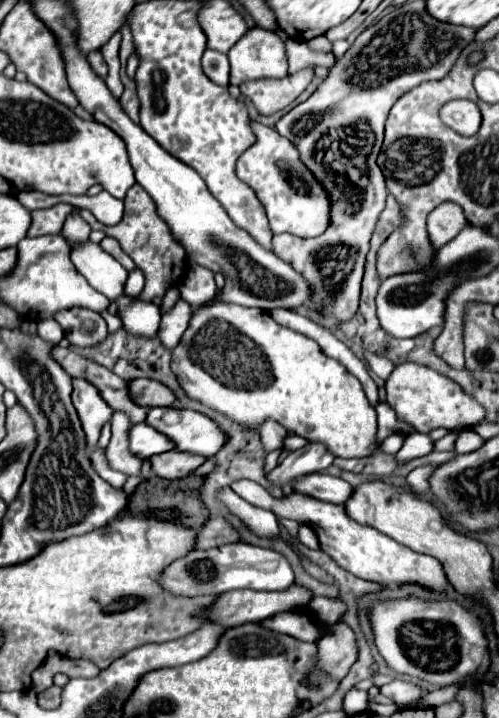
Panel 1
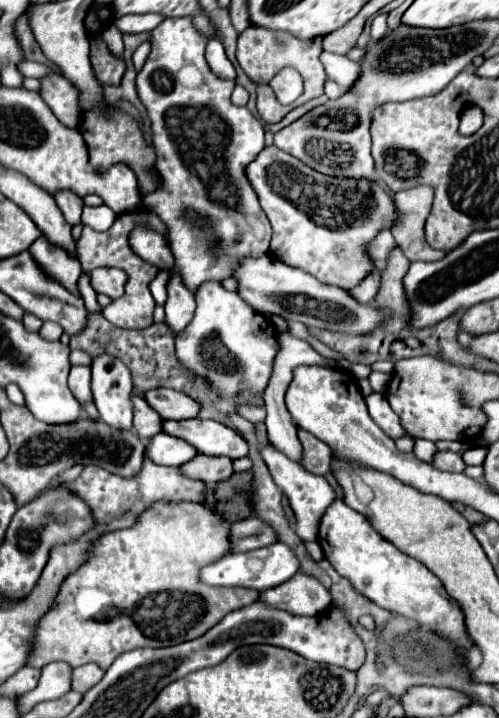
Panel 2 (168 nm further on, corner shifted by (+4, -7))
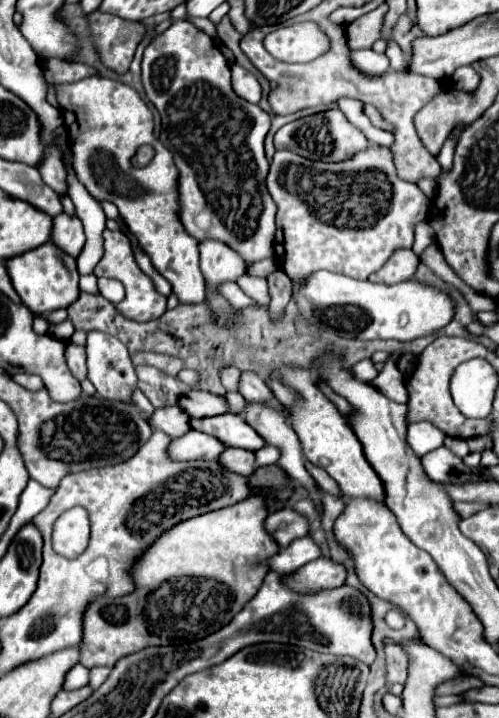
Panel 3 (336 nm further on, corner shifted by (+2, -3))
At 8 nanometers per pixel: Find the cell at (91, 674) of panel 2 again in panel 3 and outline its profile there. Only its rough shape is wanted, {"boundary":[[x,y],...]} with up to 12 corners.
{"boundary":[[108,667],[90,669],[90,685],[92,689],[106,681]]}

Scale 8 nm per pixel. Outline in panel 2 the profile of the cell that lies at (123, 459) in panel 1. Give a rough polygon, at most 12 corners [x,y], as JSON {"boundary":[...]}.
{"boundary":[[108,353],[92,359],[100,419],[132,429],[132,375]]}

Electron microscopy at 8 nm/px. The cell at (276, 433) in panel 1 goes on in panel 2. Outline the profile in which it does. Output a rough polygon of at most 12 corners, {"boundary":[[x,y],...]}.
{"boundary":[[238,405],[236,413],[252,423],[264,421],[264,407]]}

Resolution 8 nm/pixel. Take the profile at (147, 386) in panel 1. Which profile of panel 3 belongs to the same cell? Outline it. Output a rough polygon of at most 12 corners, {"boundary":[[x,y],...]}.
{"boundary":[[198,389],[182,393],[178,405],[198,419],[228,411],[224,397]]}

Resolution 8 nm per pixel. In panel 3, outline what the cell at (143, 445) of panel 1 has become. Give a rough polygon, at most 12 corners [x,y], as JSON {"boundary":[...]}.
{"boundary":[[200,431],[172,439],[168,455],[178,461],[216,459],[226,447]]}

